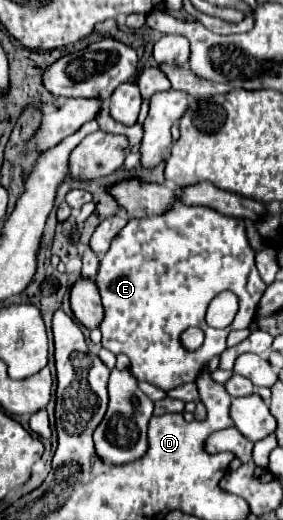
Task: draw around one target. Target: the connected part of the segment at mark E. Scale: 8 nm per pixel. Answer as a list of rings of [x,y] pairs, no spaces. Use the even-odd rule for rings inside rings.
[[[176,203],[172,211],[164,215],[152,215],[148,219],[130,219],[128,225],[116,235],[108,253],[100,261],[100,271],[96,275],[96,285],[100,289],[104,305],[104,321],[100,323],[102,347],[110,349],[114,355],[124,353],[130,359],[130,373],[138,381],[150,381],[164,391],[178,385],[196,381],[206,361],[214,355],[220,355],[226,349],[226,337],[230,329],[210,329],[206,325],[206,309],[210,301],[222,293],[232,291],[240,299],[238,311],[238,329],[250,327],[256,315],[258,301],[266,289],[266,283],[260,279],[254,263],[256,251],[250,245],[246,233],[246,221],[220,215],[210,207],[186,207]],[[188,327],[200,327],[206,333],[204,345],[190,353],[180,345],[180,333]]]

